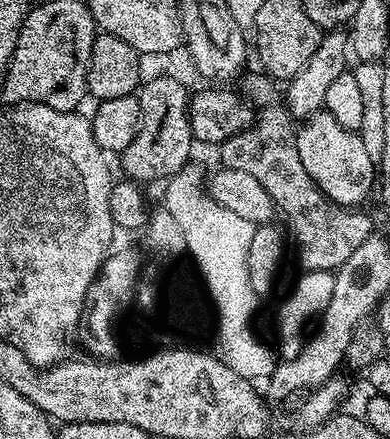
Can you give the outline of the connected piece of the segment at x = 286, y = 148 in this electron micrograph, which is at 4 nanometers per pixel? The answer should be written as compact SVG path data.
M258 76L248 83L246 90L250 100L259 108L257 116L248 129L242 129L218 146L217 153L223 160L220 162L229 169L249 171L249 175L253 175L253 179L269 191L276 210L287 216L286 228L290 240L291 237L295 240L295 249L299 252L304 270L337 270L366 237L372 236L371 217L367 213L359 213L363 211L333 203L315 186L301 163L301 155L295 146L296 130L293 125L291 129L293 118L286 104L281 103L280 94L279 97L275 94L276 86L266 76Z

